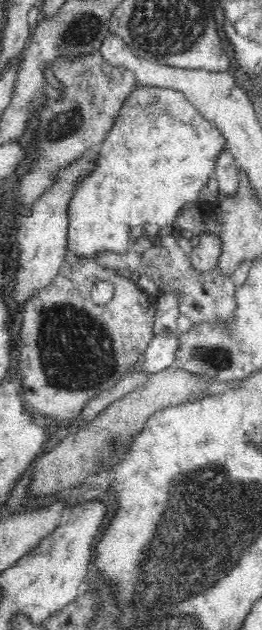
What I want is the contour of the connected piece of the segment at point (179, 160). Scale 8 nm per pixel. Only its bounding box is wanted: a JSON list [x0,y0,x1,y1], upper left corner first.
[65,84,226,259]

